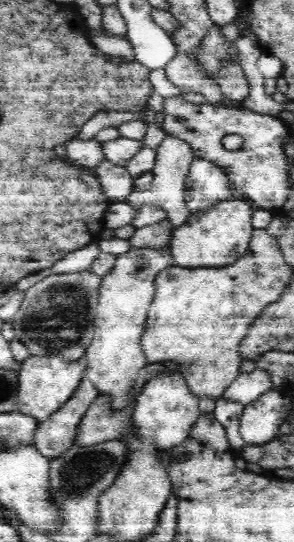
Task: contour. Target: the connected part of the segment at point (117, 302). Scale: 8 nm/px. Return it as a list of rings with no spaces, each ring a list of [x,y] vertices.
[[[170,245],[155,249],[132,246],[128,252],[117,256],[112,270],[102,277],[95,318],[92,320],[93,339],[83,356],[88,363],[88,380],[96,385],[99,394],[109,393],[116,406],[124,406],[129,400],[129,390],[141,368],[147,365],[141,350],[141,333],[149,306],[156,294],[155,280],[160,271],[174,264]]]

